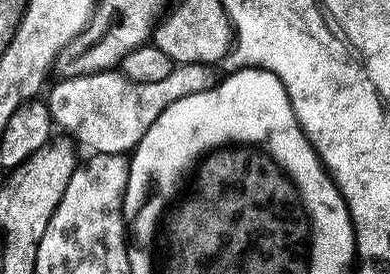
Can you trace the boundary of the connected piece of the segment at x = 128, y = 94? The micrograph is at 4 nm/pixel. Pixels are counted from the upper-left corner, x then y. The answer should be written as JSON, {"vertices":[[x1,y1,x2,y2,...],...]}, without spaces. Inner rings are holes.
{"vertices":[[183,62,175,65,174,70,168,72,168,76,164,76,164,80,155,80,152,84,140,84,128,80,117,69,98,70,95,74,75,74,65,77,54,87,51,85,50,95,45,95,44,98,46,105,50,107,53,125,57,129,59,126,60,129,67,130,71,134,67,135,79,147,87,146,87,151,96,154,126,154,133,151,144,136,144,132,148,132,148,128,156,124,164,108,176,104,176,100,184,100,184,96,196,96,196,92,208,92,220,81,219,71,208,62]]}

